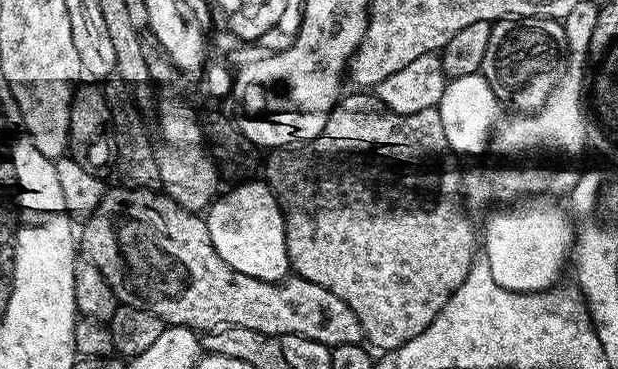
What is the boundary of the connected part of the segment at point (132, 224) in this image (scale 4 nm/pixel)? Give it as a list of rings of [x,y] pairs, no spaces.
[[[108,187],[104,191],[97,210],[91,216],[87,217],[86,220],[82,221],[81,228],[83,228],[83,233],[78,233],[77,236],[77,244],[81,249],[82,259],[93,262],[93,266],[97,266],[97,270],[101,270],[101,275],[105,277],[105,282],[109,282],[109,286],[120,304],[133,306],[137,310],[149,310],[149,314],[157,314],[157,318],[161,318],[164,325],[191,328],[199,334],[215,332],[218,328],[245,326],[245,330],[257,330],[261,334],[276,338],[285,334],[301,334],[305,338],[313,338],[313,342],[321,342],[329,349],[336,348],[337,346],[353,346],[354,344],[364,343],[365,337],[361,330],[361,322],[357,322],[357,314],[353,314],[353,310],[349,310],[349,306],[345,306],[345,302],[341,302],[341,298],[337,298],[337,294],[333,294],[333,290],[325,290],[325,286],[317,286],[313,282],[298,278],[287,278],[282,283],[276,282],[269,284],[267,282],[261,282],[257,278],[249,278],[249,274],[234,272],[221,258],[221,254],[217,254],[217,250],[209,238],[207,221],[202,215],[188,211],[187,208],[181,207],[176,200],[164,198],[158,191],[150,188],[122,187]]]

